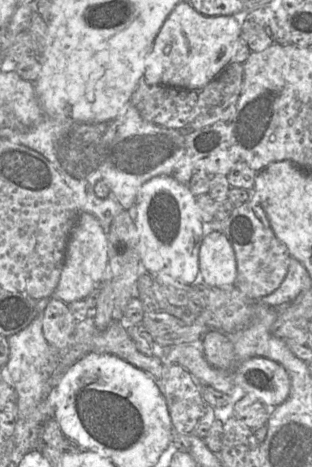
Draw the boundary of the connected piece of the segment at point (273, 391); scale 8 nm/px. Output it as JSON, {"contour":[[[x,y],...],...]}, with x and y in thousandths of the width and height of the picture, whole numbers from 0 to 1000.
{"contour":[[[840,764],[756,771],[747,786],[728,792],[747,794],[753,809],[753,824],[731,844],[744,863],[798,844],[849,867],[894,869],[926,850],[926,801],[875,771]]]}

